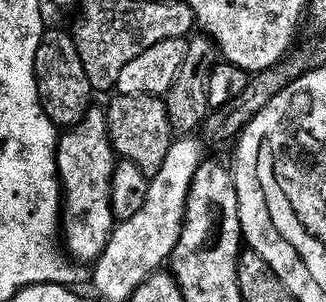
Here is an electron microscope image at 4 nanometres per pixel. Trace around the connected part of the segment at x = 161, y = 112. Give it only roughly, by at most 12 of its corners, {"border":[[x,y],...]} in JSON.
{"border":[[160,97],[105,104],[111,149],[150,178],[173,141]]}

